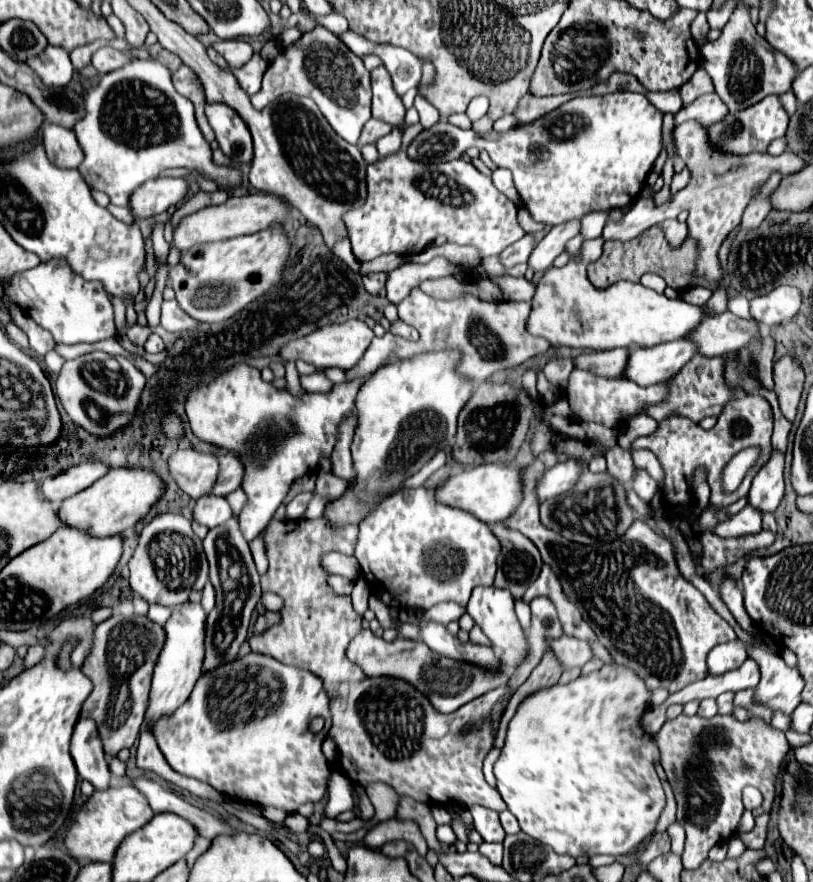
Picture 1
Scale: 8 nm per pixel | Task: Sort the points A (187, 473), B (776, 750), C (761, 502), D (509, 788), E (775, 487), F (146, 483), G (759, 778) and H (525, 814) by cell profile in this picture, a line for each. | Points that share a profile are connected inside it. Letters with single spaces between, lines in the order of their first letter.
A
B G
C E
D H
F

